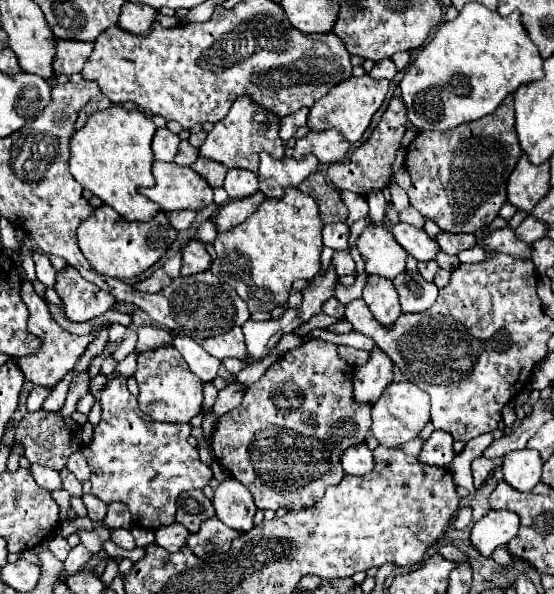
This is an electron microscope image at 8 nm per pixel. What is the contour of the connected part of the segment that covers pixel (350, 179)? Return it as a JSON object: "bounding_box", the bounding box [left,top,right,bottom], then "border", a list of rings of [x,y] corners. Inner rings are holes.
{"bounding_box":[329,96,407,196],"border":[[[393,96],[381,122],[377,124],[377,128],[373,130],[373,134],[369,136],[369,140],[365,140],[353,154],[349,154],[345,160],[331,164],[329,166],[329,180],[335,188],[341,190],[351,190],[359,196],[367,196],[373,190],[383,190],[387,186],[387,182],[391,182],[391,174],[393,174],[393,162],[397,156],[397,150],[401,146],[401,138],[407,130],[407,108],[403,104],[403,98]]]}

